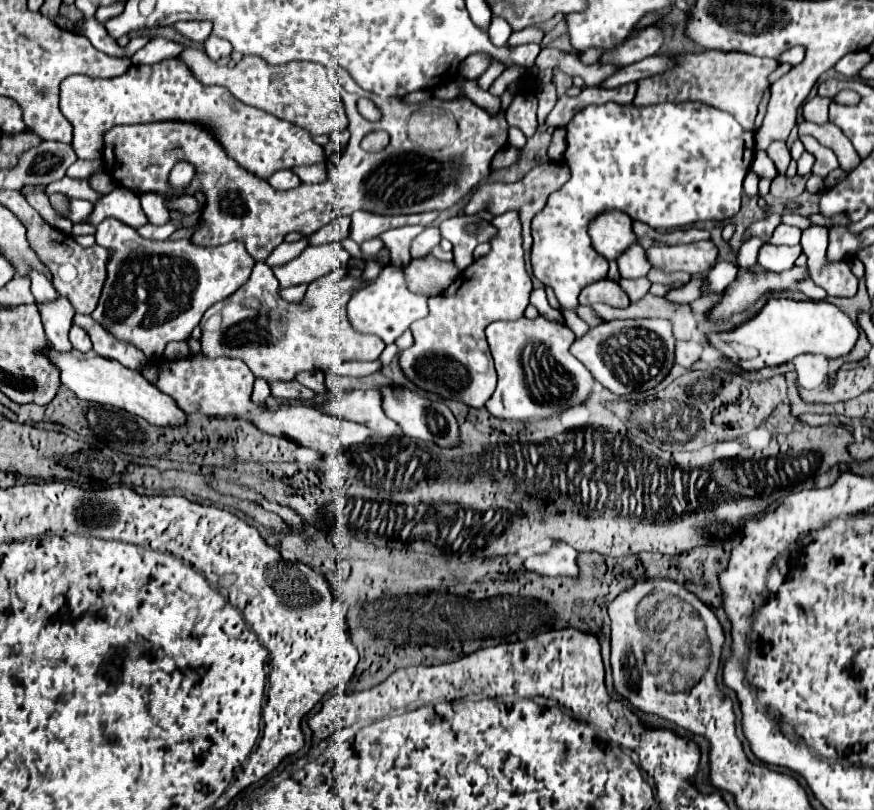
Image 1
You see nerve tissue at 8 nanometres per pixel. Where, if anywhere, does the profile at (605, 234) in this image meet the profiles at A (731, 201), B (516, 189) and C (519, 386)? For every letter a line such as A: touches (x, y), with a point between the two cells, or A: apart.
A: touches (593, 218)
B: apart
C: apart

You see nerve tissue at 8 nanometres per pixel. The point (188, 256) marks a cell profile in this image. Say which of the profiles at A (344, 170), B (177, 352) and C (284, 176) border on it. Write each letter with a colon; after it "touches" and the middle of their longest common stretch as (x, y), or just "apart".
A: touches (224, 244)
B: touches (170, 342)
C: apart

